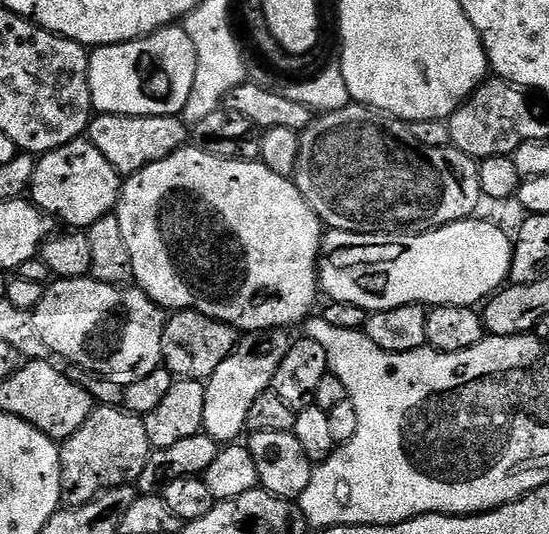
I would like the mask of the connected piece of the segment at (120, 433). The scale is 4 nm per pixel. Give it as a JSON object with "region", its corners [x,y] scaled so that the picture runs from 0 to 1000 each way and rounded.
{"region":[[[219,758],[171,760],[166,781],[158,781],[158,788],[144,800],[142,809],[117,824],[109,831],[109,839],[111,938],[122,949],[158,946],[169,934],[179,934],[189,919],[248,906],[253,886],[260,886],[260,871],[268,871],[275,843],[262,783],[253,777],[240,777]]]}

